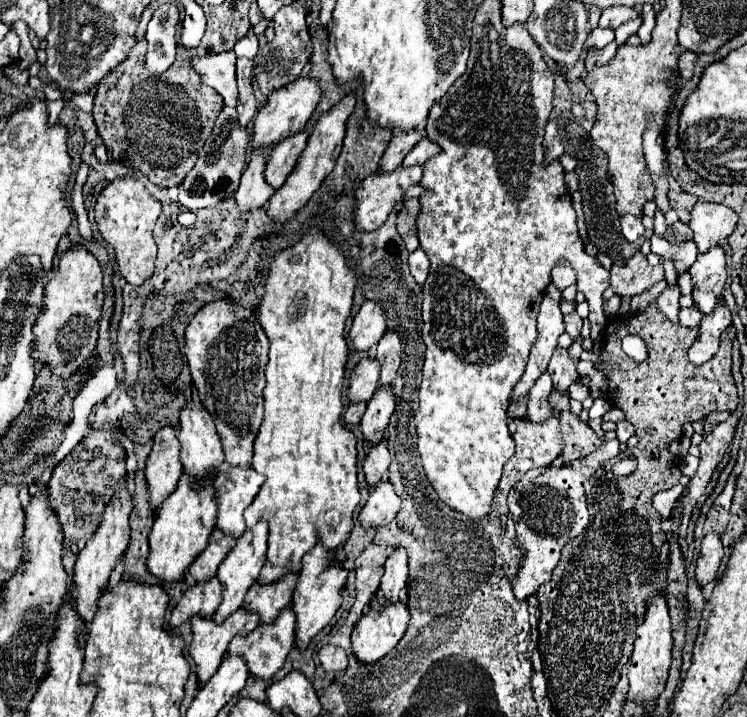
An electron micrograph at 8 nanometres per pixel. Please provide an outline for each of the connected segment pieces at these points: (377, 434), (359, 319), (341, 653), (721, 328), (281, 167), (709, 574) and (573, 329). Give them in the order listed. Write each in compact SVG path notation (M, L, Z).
M385 384L381 386L371 402L367 402L367 412L361 418L361 432L365 436L365 440L369 440L371 444L377 444L383 440L385 436L385 428L389 426L389 418L395 412L395 394L393 394L393 386Z
M365 300L361 310L357 312L353 326L351 326L351 340L357 350L367 352L371 346L375 346L381 336L387 330L387 314L381 308L381 304L373 300Z
M323 646L319 650L319 662L327 672L337 672L337 670L345 670L347 668L347 654L343 648L339 646Z
M717 306L711 316L703 316L697 342L693 342L693 346L689 348L689 360L693 364L709 362L717 354L721 336L729 326L731 326L731 312L727 306Z
M301 130L299 134L295 134L295 138L287 138L287 142L279 142L279 146L273 148L269 162L267 162L267 170L265 170L265 180L275 190L283 186L283 182L287 180L287 176L295 168L297 158L305 148L307 136L309 136L307 130Z
M707 534L701 542L701 554L697 558L697 582L703 586L711 580L715 580L717 576L717 568L721 564L723 558L723 544L721 544L721 536L719 534Z
M577 312L573 314L565 314L565 332L571 336L571 340L577 340L579 334L581 334L581 326L583 326L583 320L579 318Z

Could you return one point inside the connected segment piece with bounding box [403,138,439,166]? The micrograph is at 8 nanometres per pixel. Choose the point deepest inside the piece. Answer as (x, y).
(422, 151)

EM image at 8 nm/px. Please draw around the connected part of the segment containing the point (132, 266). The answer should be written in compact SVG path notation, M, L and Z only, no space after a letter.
M123 176L105 186L95 204L95 220L101 236L115 248L115 258L121 276L133 284L141 286L155 268L157 244L153 238L155 222L161 214L161 202L147 192L147 188L133 176Z

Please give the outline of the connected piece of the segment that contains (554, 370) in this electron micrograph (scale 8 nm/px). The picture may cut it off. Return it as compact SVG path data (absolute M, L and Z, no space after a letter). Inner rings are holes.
M557 348L553 352L547 370L553 378L553 388L561 394L567 394L569 386L579 378L577 370L575 370L575 362L569 358L567 350L563 350L563 348Z

